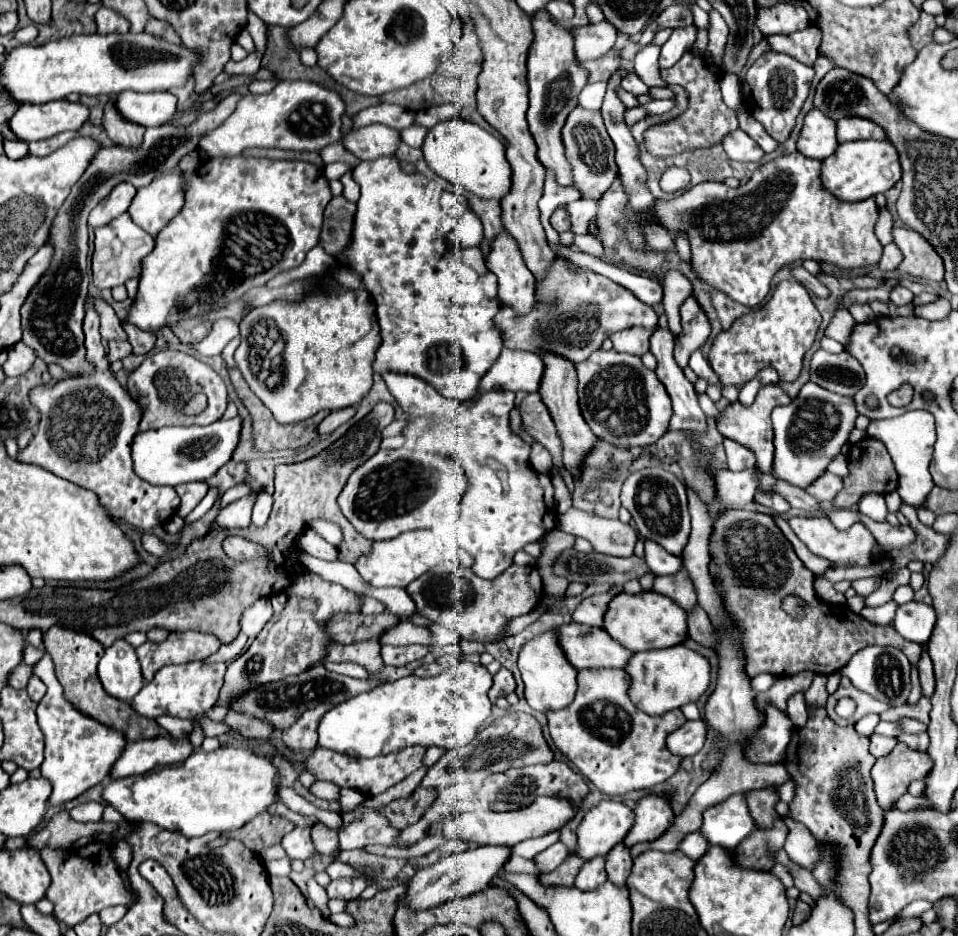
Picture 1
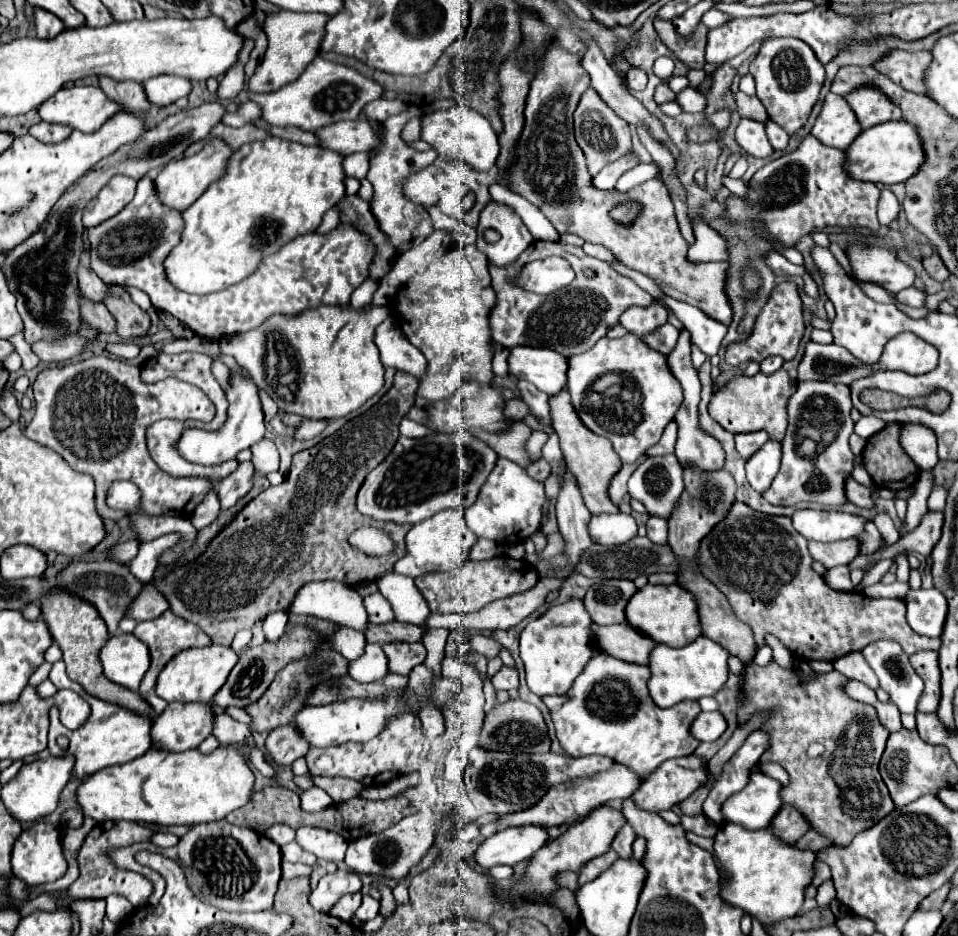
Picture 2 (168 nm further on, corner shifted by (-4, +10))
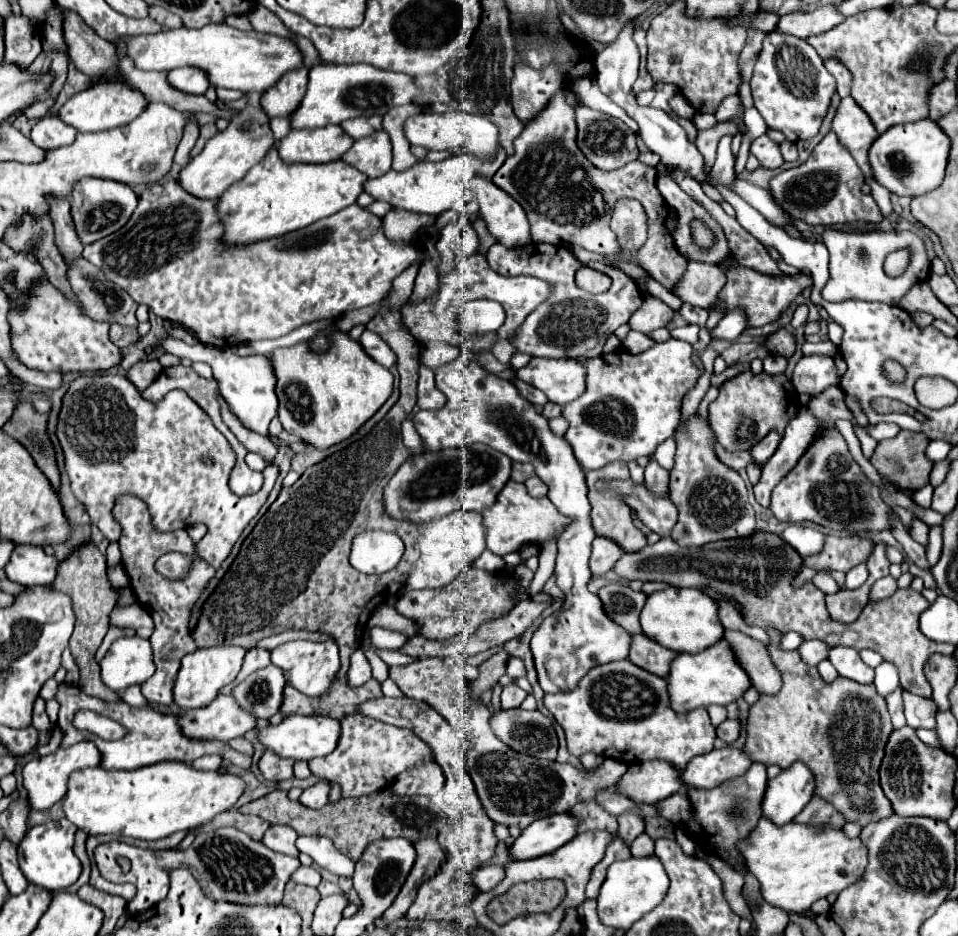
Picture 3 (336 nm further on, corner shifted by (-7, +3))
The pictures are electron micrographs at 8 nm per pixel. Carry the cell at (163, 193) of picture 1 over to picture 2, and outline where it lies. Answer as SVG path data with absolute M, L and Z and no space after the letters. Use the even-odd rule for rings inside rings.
M213 140L211 144L207 144L201 152L197 152L195 156L191 158L181 158L181 160L173 160L169 162L159 174L157 178L153 180L155 184L155 192L157 192L157 198L163 206L169 206L173 210L187 210L187 206L191 206L203 192L205 188L215 182L223 170L225 170L225 164L227 164L227 158L233 154L233 150L229 146L225 146L221 140Z

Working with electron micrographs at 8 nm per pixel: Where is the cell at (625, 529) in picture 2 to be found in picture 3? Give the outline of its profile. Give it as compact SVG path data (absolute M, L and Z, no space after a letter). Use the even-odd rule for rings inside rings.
M596 537L592 543L592 555L590 555L592 577L606 575L620 557L622 557L622 549L614 541L606 537Z

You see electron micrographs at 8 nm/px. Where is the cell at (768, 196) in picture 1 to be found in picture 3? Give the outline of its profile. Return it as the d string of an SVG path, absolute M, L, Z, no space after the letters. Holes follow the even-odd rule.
M830 131L812 151L810 159L794 169L782 171L770 183L770 191L778 205L794 219L806 221L808 225L844 225L856 221L880 223L882 213L878 211L872 195L862 193L864 175L856 165L850 151Z

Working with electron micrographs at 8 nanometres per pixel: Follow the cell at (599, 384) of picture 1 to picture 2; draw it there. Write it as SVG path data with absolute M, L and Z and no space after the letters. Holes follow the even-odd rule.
M625 334L617 340L601 338L591 350L579 356L571 356L567 370L567 386L571 392L571 402L583 424L595 434L609 438L621 462L635 462L641 454L645 454L643 450L651 448L661 438L663 428L667 426L667 422L673 420L679 404L683 402L683 388L669 372L665 354L649 348L643 340L631 334Z

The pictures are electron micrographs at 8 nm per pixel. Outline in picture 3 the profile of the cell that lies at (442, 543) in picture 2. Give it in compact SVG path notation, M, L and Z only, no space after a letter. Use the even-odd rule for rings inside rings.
M454 511L446 517L440 517L426 525L426 531L418 539L420 561L416 563L414 573L410 575L410 589L426 587L444 587L462 575L486 549L486 529L482 525L482 515L478 511Z

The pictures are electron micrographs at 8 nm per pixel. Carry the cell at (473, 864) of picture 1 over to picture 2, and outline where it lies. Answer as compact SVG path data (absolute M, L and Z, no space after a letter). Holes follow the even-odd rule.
M539 826L505 828L489 836L473 854L473 860L489 870L499 864L515 866L521 860L531 858L547 842L547 830Z

